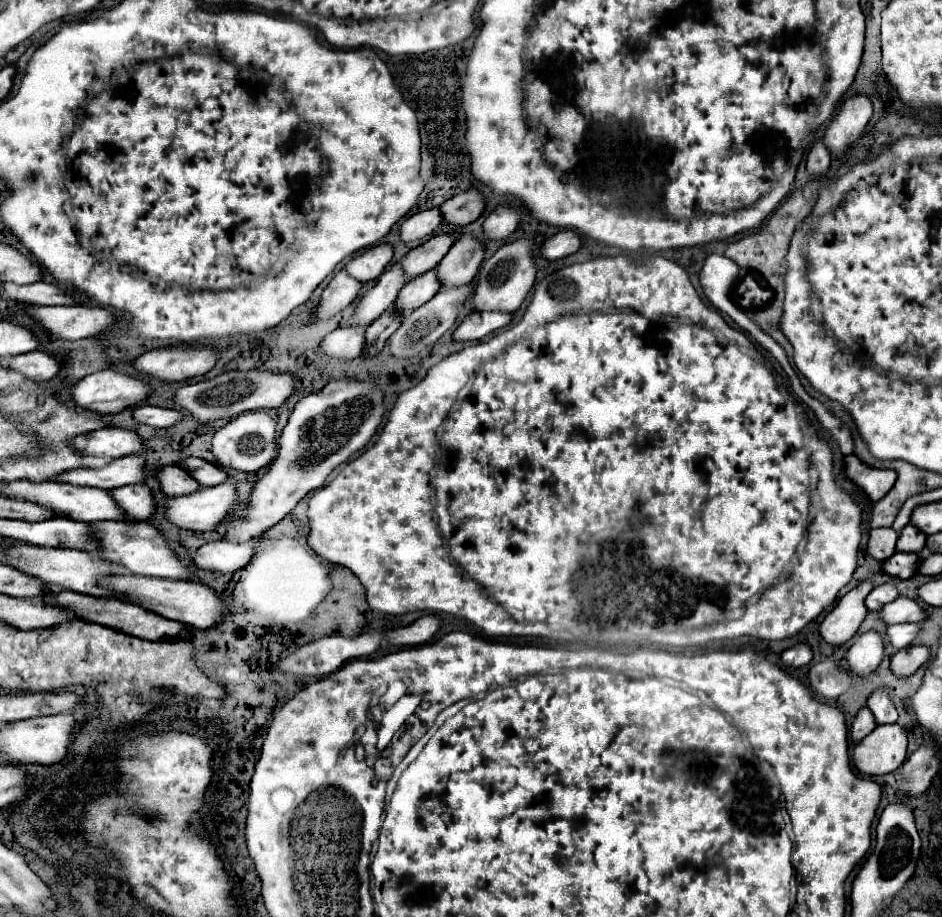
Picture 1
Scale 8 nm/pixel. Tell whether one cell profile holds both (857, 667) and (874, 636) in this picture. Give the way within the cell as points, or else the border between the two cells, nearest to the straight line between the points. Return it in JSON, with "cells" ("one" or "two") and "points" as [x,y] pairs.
{"cells":"one","points":[[868,653]]}

